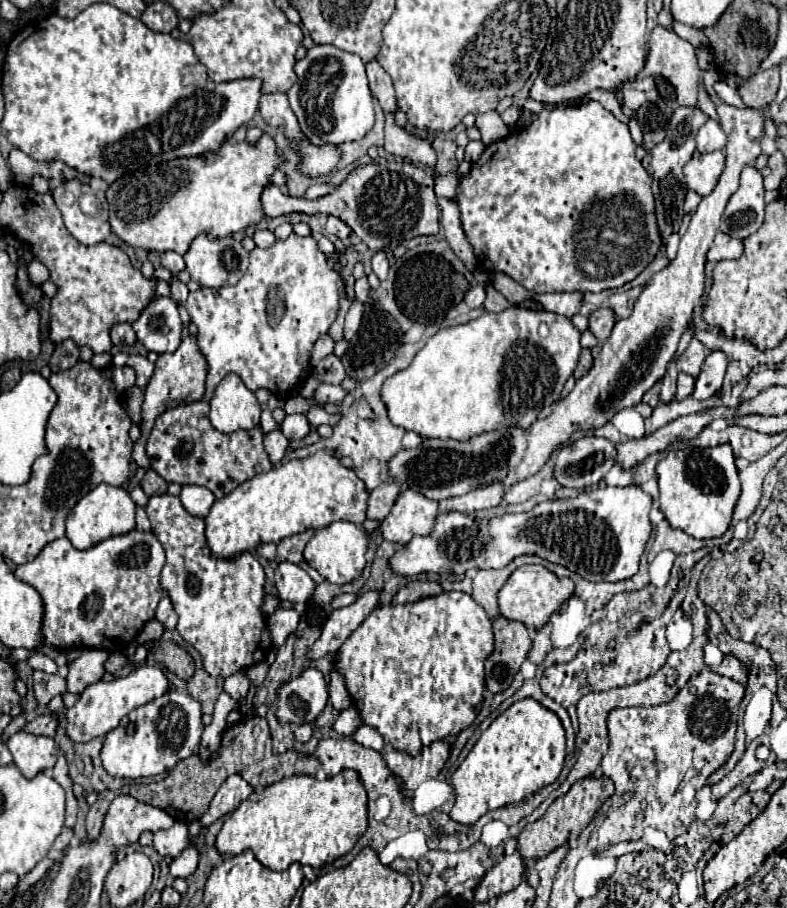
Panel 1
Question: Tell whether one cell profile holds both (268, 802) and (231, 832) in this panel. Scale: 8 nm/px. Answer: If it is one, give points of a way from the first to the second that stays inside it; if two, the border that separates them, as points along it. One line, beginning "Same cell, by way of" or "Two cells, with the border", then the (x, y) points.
Same cell, by way of (240, 826)

